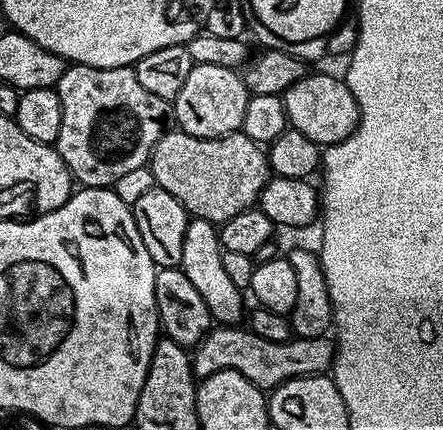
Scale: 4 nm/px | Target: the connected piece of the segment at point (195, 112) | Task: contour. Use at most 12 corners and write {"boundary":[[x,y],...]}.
{"boundary":[[196,63],[173,119],[197,138],[241,129],[250,96],[234,68]]}

